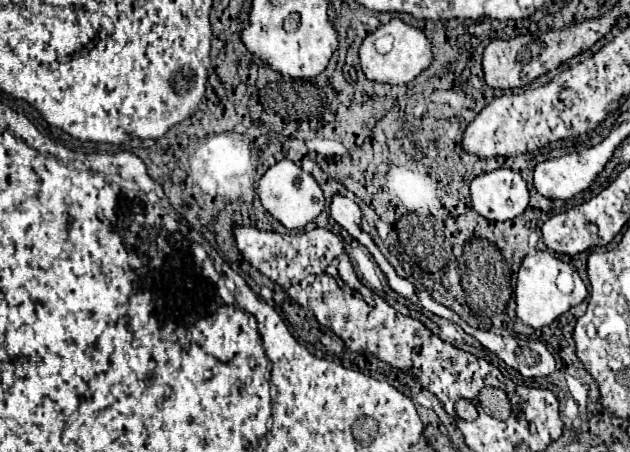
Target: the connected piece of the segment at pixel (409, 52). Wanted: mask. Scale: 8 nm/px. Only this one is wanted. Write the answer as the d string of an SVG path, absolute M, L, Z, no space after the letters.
M392 18L388 24L384 24L380 28L382 28L382 34L394 36L394 46L388 54L378 54L372 44L374 38L372 36L364 38L364 42L360 46L360 66L362 66L362 72L368 80L386 82L386 84L406 84L406 82L414 80L424 68L430 66L430 62L432 62L430 42L422 30L416 30L398 18Z

